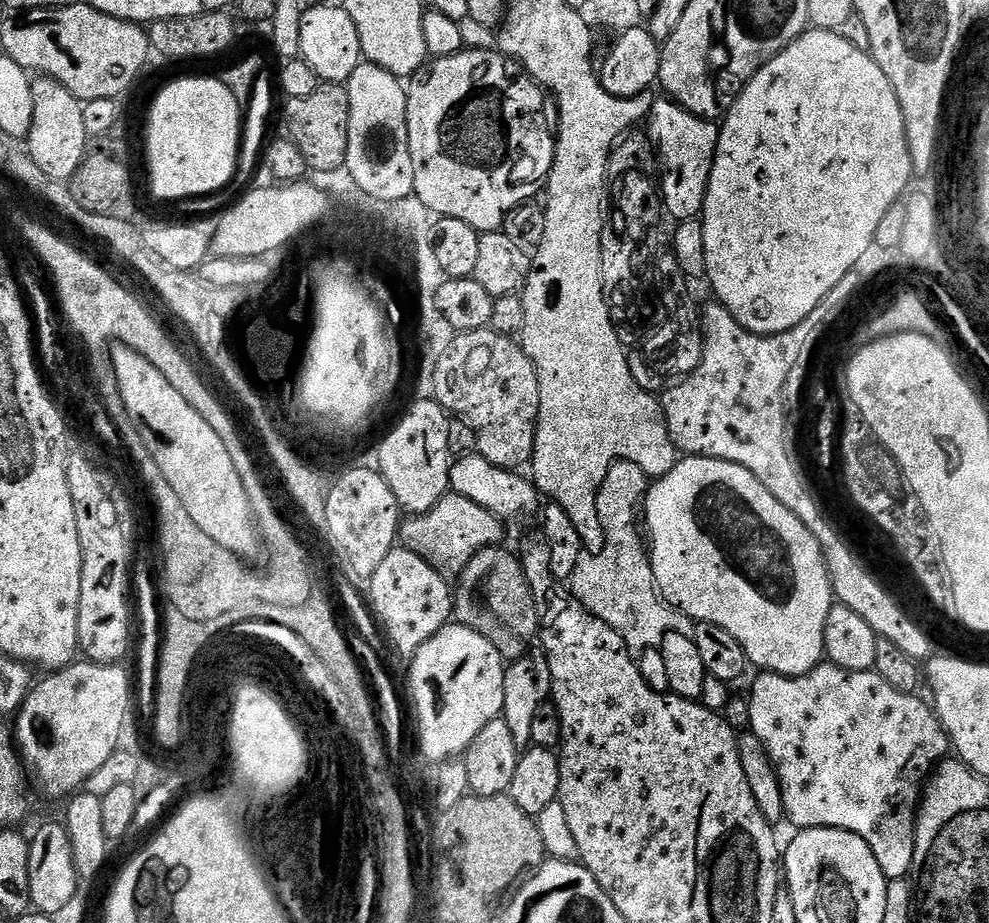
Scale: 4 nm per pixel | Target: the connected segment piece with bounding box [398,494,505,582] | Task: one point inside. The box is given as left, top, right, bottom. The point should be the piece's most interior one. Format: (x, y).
(447, 536)

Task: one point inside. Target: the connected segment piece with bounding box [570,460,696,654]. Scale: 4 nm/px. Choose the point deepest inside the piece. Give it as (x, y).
(618, 586)

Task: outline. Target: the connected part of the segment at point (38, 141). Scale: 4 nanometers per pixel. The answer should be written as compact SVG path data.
M40 76L32 82L32 121L26 137L26 153L38 164L39 169L51 179L68 182L78 170L90 138L82 123L84 104L66 86L48 76Z

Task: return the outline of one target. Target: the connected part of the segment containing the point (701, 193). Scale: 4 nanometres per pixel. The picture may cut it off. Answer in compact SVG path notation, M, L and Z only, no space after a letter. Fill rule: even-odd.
M659 99L652 100L652 111L648 113L646 121L646 135L652 144L652 151L658 157L658 191L662 208L667 215L669 212L673 216L673 221L695 220L704 210L720 130L713 121L690 114L674 101Z

